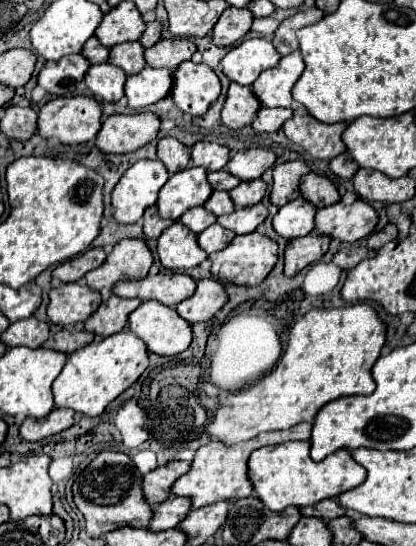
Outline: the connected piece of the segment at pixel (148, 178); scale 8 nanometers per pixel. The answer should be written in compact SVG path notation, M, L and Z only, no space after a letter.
M142 159L134 163L116 183L112 191L114 221L128 225L136 223L146 207L156 205L158 191L168 181L166 167L154 159Z

